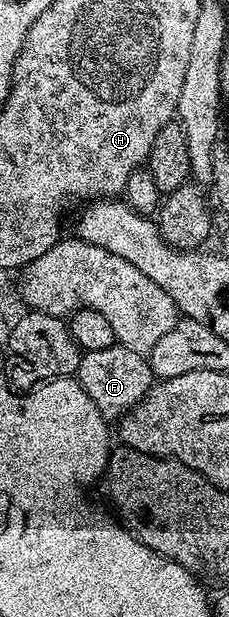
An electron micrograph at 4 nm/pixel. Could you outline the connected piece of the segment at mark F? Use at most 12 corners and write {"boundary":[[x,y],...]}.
{"boundary":[[121,345],[86,352],[77,377],[108,420],[151,391],[146,357]]}

